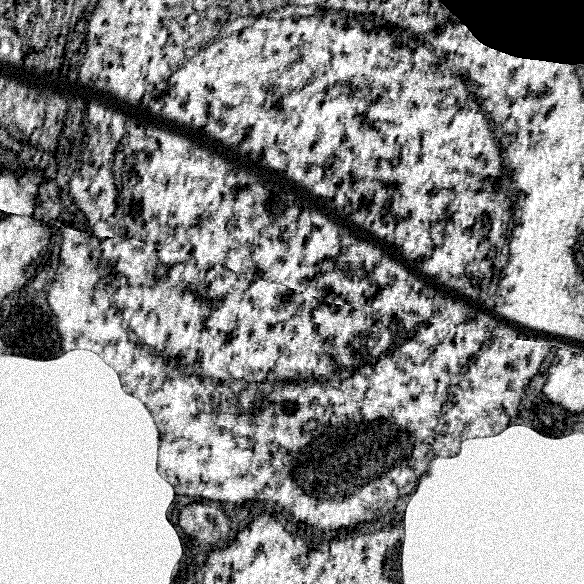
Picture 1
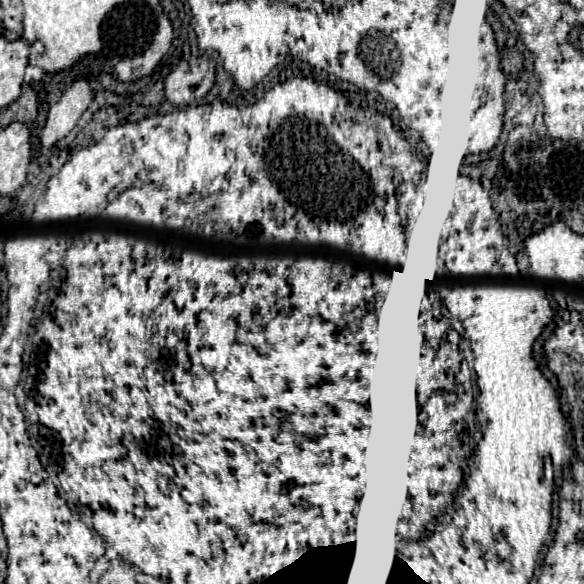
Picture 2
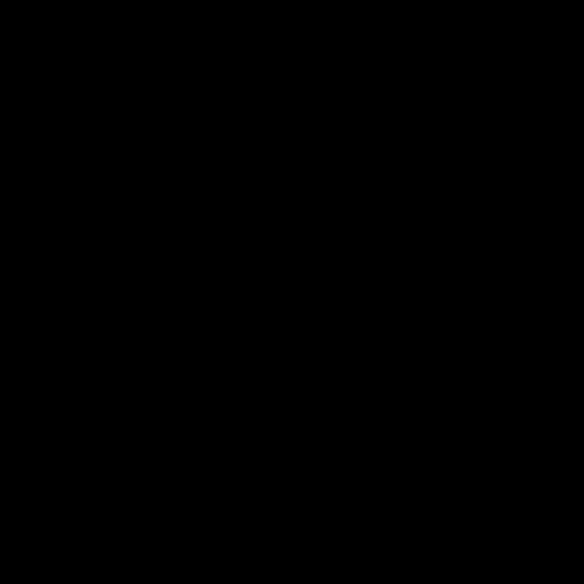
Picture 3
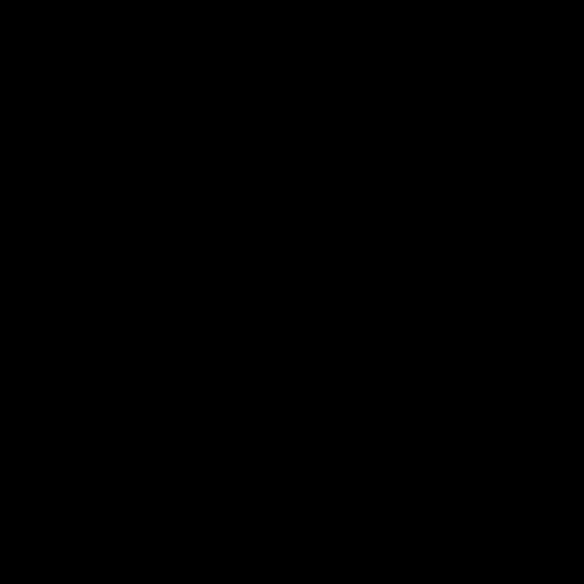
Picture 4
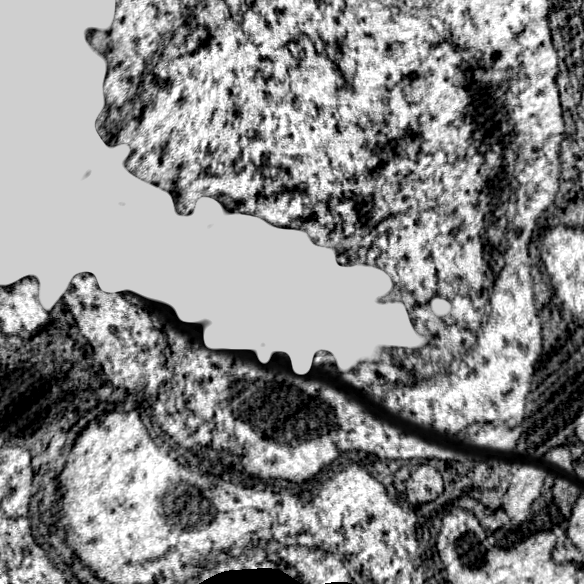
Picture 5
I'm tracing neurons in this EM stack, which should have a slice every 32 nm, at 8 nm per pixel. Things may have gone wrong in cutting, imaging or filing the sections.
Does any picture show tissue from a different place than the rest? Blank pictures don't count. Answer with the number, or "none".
none

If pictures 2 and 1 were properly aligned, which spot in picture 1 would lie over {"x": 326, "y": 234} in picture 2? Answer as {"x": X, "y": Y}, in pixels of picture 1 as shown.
{"x": 361, "y": 412}

